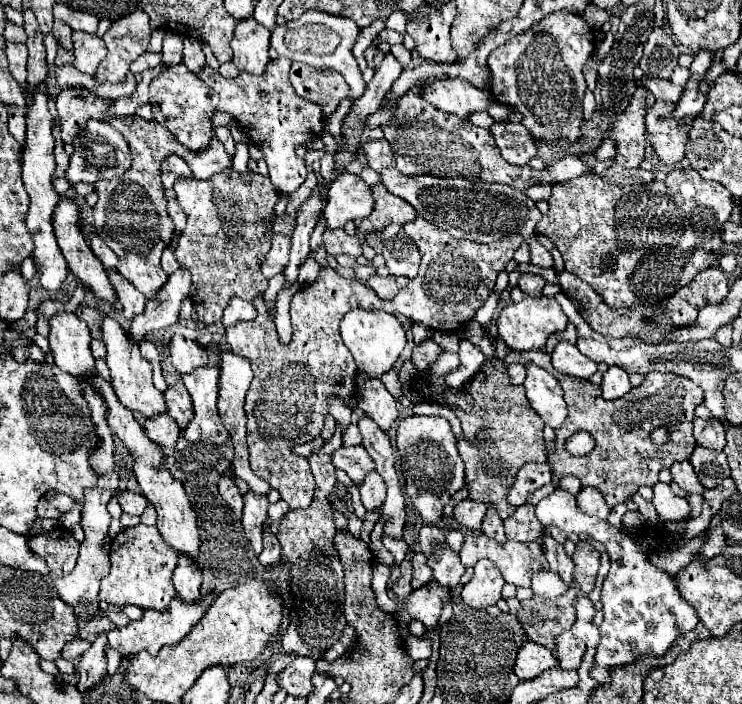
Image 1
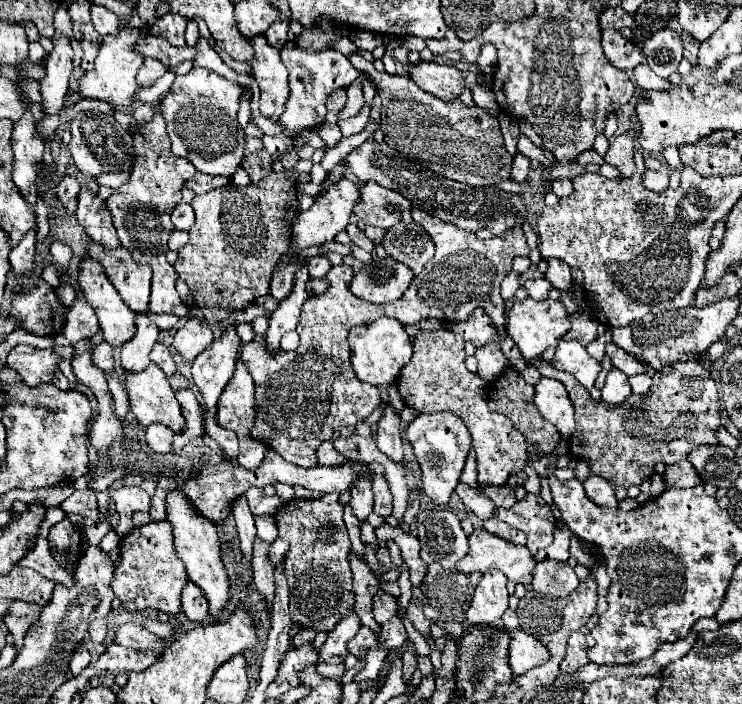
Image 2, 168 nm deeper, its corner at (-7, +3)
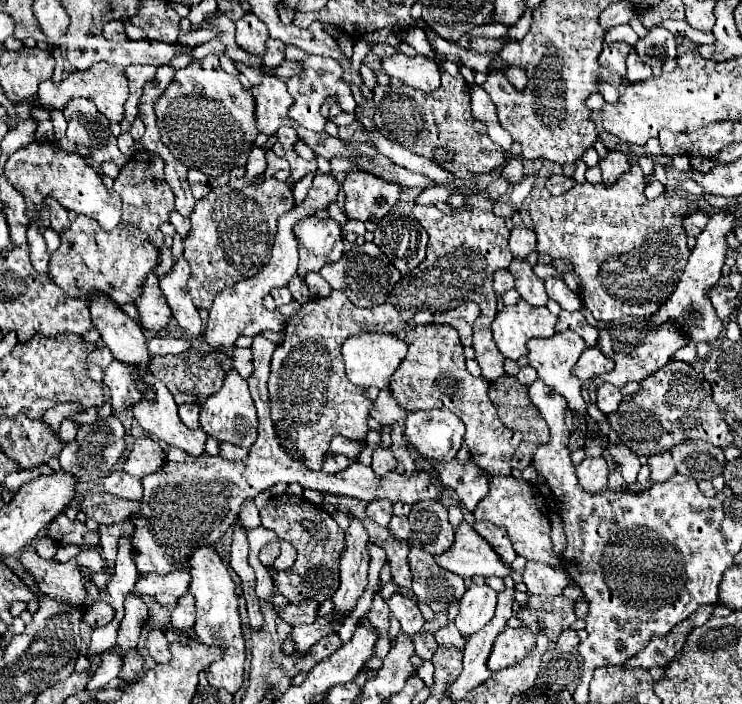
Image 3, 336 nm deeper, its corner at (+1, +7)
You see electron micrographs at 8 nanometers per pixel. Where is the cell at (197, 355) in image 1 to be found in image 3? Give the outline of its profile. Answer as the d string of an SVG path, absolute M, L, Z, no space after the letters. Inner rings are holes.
M179 258L179 262L171 268L171 272L163 278L163 282L159 286L165 294L165 300L173 312L173 318L177 320L179 328L183 332L187 332L189 336L199 338L201 336L201 316L187 292L187 280L189 280L187 262L183 258Z

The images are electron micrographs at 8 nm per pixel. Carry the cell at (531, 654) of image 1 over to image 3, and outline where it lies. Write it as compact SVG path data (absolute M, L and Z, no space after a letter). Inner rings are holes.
M505 628L497 640L495 648L487 660L487 666L497 672L501 668L513 666L521 662L535 646L535 636L531 636L529 628Z

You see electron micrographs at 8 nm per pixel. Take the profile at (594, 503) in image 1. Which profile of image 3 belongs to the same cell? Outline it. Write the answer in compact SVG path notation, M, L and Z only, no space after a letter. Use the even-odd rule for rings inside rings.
M585 458L577 466L579 484L583 484L587 492L601 492L607 488L607 474L607 462L603 458Z

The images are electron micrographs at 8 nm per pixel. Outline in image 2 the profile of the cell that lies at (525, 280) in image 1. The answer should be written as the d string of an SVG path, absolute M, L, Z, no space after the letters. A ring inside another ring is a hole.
M547 278L527 280L523 286L527 288L527 292L529 292L529 296L531 296L533 300L543 300L543 298L547 298L547 296L549 296L549 290L551 290L551 282L549 282Z

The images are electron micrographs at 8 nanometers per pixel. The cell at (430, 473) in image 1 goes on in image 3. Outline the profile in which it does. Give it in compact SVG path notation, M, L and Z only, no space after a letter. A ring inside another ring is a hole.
M443 408L417 410L407 414L405 436L421 458L449 462L461 448L465 428L453 412Z

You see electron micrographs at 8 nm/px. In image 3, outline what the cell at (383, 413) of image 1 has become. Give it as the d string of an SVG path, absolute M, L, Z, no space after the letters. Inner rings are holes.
M377 448L373 452L373 464L371 468L375 470L375 474L387 474L389 470L395 470L395 456L393 456L393 450L391 448Z

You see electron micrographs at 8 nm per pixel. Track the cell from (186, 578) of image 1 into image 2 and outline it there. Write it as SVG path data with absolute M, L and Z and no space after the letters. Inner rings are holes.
M187 582L181 596L181 610L189 620L195 620L195 622L201 622L207 618L207 600L197 584Z

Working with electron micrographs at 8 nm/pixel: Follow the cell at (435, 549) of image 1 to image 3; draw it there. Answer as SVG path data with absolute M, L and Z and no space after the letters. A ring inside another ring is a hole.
M439 500L413 504L409 524L411 546L421 548L431 556L447 552L455 540L455 530L447 518L447 508Z

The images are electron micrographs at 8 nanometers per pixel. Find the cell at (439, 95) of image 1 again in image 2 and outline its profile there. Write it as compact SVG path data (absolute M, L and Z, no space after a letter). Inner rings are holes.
M435 62L413 64L409 68L409 76L419 88L441 100L455 100L461 94L463 84L473 86L479 80L475 72L461 72L451 64Z

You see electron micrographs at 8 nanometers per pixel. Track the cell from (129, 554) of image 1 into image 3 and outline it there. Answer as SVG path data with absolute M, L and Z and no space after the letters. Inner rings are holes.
M177 558L169 560L173 570L167 574L139 574L135 584L135 594L147 594L165 608L175 608L179 596L187 594L187 584L191 582L189 572Z

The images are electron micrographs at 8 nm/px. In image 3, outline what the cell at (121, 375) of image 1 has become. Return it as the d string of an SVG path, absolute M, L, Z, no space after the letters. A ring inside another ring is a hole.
M145 372L145 374L143 374L143 382L147 384L147 388L151 388L151 392L155 394L155 398L151 400L151 398L143 396L139 402L135 402L135 406L133 406L133 416L135 416L135 420L139 422L139 426L141 426L143 430L147 430L149 434L157 436L159 440L167 442L169 446L181 448L181 450L189 452L191 456L201 456L201 454L205 452L205 438L207 438L207 434L205 434L203 430L189 430L187 426L183 426L183 422L181 422L179 416L177 416L177 404L175 404L175 400L173 400L171 392L167 390L167 386L165 386L155 374Z

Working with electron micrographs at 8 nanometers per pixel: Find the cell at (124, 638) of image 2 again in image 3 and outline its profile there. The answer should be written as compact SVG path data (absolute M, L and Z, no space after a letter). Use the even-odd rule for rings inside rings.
M151 630L149 638L147 638L147 650L153 656L155 662L167 662L171 660L171 652L169 652L169 642L165 640L161 630Z

